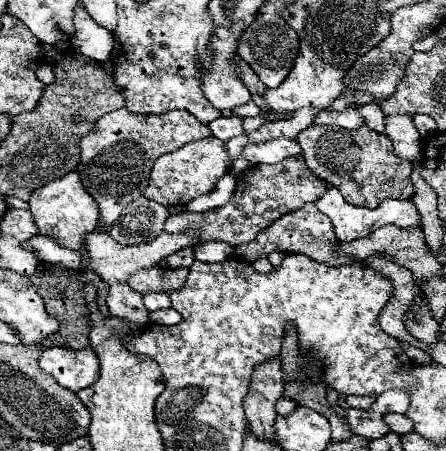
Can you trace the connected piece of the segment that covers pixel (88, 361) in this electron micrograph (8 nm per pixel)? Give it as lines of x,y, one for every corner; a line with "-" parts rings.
51,347
45,349
39,367
53,375
55,381
71,391
85,389
97,381
99,375
99,359
91,347
85,349
67,349
67,347

